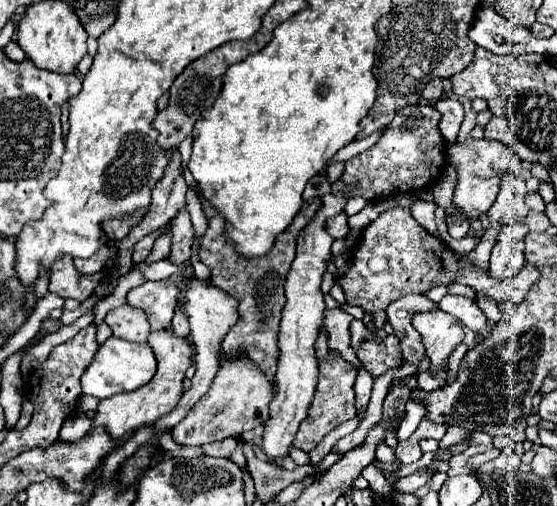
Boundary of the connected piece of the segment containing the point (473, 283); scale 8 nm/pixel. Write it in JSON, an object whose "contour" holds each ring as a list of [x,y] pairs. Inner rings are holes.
{"contour":[[[394,207],[378,215],[362,233],[360,243],[354,245],[348,253],[350,269],[340,277],[340,285],[346,293],[348,305],[358,305],[364,311],[370,311],[376,319],[374,325],[384,325],[386,307],[400,299],[406,293],[426,293],[436,285],[448,285],[450,281],[460,281],[476,289],[478,295],[486,295],[496,299],[498,303],[522,303],[524,295],[530,291],[534,281],[538,279],[538,269],[534,265],[524,265],[520,277],[502,283],[488,275],[488,271],[480,271],[470,267],[468,255],[460,255],[452,251],[444,241],[432,239],[432,235],[410,215],[406,207]]]}

